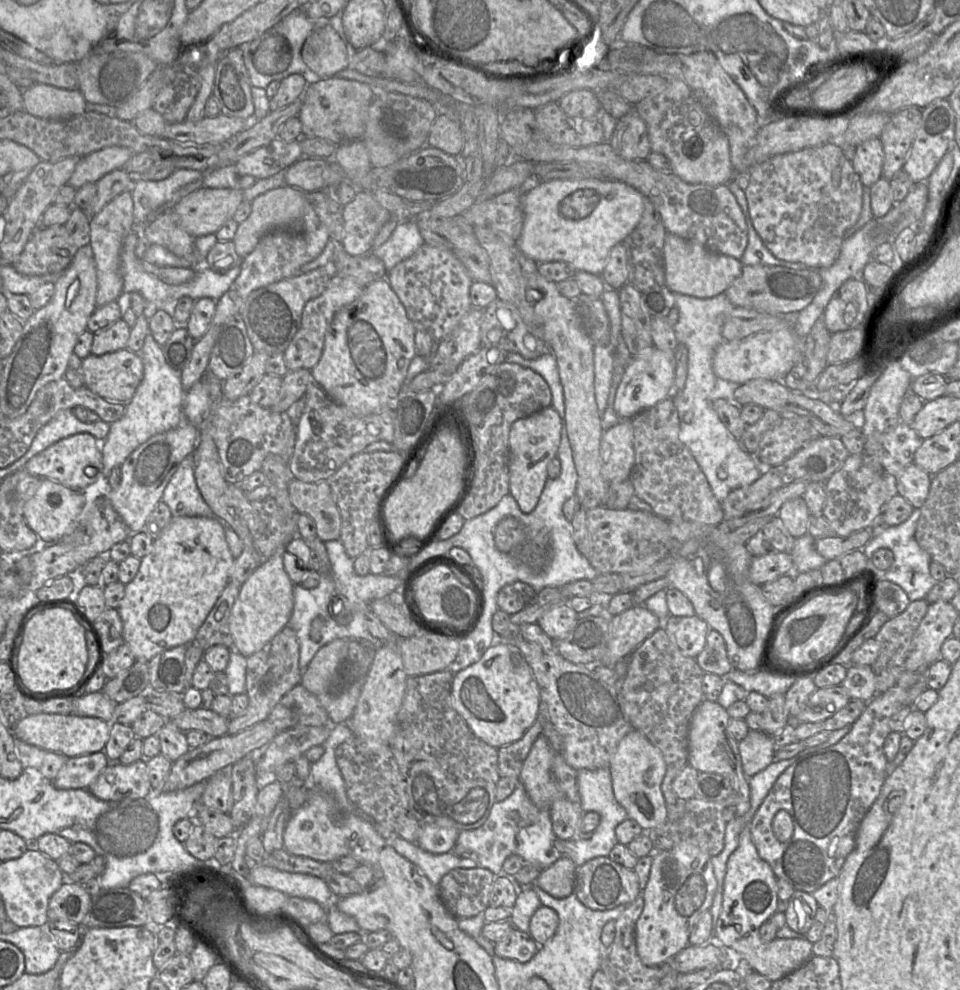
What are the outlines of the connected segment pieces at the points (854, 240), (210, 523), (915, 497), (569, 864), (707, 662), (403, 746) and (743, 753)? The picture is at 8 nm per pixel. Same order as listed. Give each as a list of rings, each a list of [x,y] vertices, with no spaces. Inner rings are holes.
[[[927,182],[917,183],[909,191],[905,199],[895,203],[885,216],[874,218],[871,209],[870,187],[863,187],[863,203],[860,217],[856,224],[846,231],[838,259],[828,268],[816,269],[820,272],[822,287],[812,302],[794,316],[793,331],[800,339],[804,339],[810,333],[813,325],[822,317],[828,302],[839,287],[848,279],[861,277],[861,272],[871,260],[871,254],[876,247],[885,242],[893,245],[893,240],[902,230],[907,227],[918,226],[924,215],[928,200]]]
[[[173,516],[162,534],[154,540],[151,551],[141,559],[134,579],[126,584],[125,596],[118,607],[123,622],[123,637],[136,661],[154,656],[179,645],[188,645],[229,583],[234,564],[225,535],[225,524],[217,517]]]
[[[911,463],[896,476],[895,492],[904,497],[914,508],[921,508],[927,498],[932,476]]]
[[[561,858],[537,877],[534,884],[549,895],[562,899],[574,893],[576,864],[569,858]]]
[[[709,629],[705,645],[695,659],[705,673],[723,677],[732,670],[726,653],[725,641],[714,629]]]
[[[443,670],[408,677],[402,706],[397,716],[394,735],[389,746],[405,781],[408,813],[420,824],[452,827],[459,832],[479,828],[487,820],[501,778],[498,771],[498,749],[477,738],[453,707],[454,674]]]
[[[749,730],[746,737],[739,741],[738,749],[741,757],[743,772],[748,778],[750,778],[758,772],[764,770],[774,761],[776,747],[772,736],[762,730]]]

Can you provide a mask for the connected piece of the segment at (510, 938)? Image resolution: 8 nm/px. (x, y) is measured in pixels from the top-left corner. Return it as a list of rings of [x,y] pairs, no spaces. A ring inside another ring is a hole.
[[[513,928],[508,936],[495,943],[494,952],[499,957],[526,963],[532,959],[539,947],[528,932]]]

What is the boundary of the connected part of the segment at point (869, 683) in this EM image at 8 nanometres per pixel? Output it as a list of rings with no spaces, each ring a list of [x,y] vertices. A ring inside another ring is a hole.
[[[848,665],[847,675],[840,684],[851,699],[869,702],[876,695],[876,679],[870,665]]]

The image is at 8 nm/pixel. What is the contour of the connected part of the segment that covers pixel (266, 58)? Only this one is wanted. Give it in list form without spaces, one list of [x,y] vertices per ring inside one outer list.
[[[295,10],[254,40],[241,44],[239,48],[243,53],[251,85],[266,89],[270,82],[281,81],[291,74],[301,74],[307,85],[322,79],[305,64],[301,54],[303,44],[313,29],[314,21],[303,10]]]

